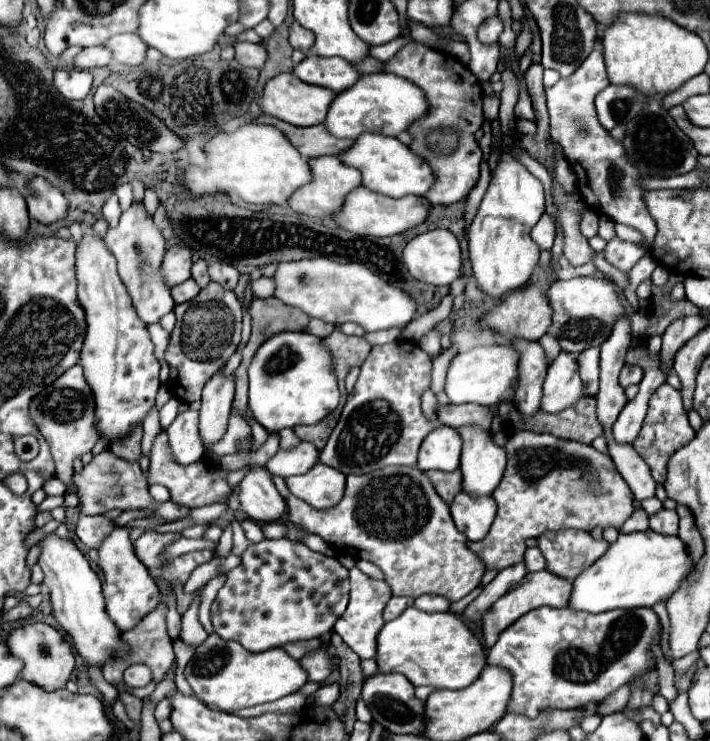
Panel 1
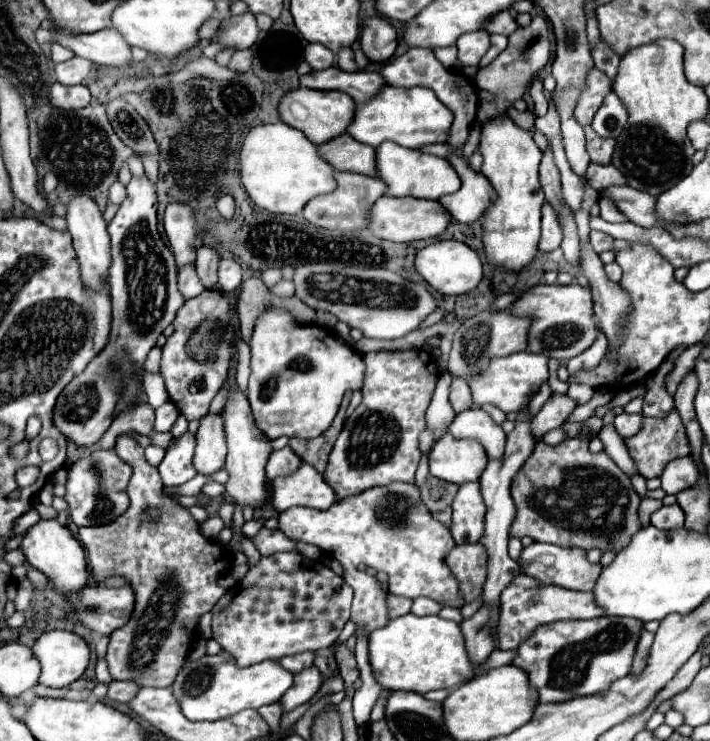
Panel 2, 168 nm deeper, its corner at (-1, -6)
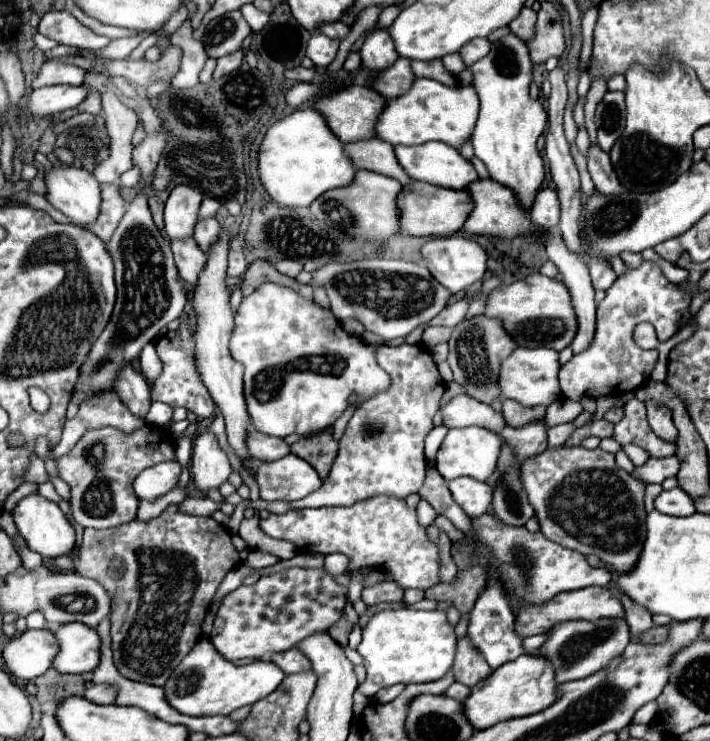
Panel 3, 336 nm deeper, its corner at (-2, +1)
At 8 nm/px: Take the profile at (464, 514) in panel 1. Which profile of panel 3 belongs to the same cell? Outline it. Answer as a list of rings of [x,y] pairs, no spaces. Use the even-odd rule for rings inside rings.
[[[456,478],[448,482],[448,488],[456,500],[456,504],[470,516],[476,518],[490,510],[492,488],[486,482],[478,482],[474,478]]]

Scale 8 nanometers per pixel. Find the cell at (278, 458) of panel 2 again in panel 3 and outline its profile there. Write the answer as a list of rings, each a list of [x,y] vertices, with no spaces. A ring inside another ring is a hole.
[[[248,426],[246,446],[248,446],[248,452],[252,454],[252,458],[266,460],[266,462],[278,460],[290,452],[290,446],[282,438],[260,434],[258,430],[254,430],[254,426]]]

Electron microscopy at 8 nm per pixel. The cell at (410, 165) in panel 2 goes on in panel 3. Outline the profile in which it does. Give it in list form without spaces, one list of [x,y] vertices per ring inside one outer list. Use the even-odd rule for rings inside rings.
[[[428,142],[422,146],[396,146],[396,158],[402,164],[402,168],[408,172],[412,180],[438,184],[444,188],[468,188],[472,182],[478,180],[478,174],[470,160],[462,158],[458,150],[452,146],[446,146],[444,142]]]

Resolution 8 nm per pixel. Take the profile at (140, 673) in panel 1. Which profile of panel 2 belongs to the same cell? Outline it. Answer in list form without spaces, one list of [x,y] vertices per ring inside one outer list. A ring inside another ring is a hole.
[[[113,681],[109,685],[109,693],[107,697],[113,701],[121,701],[121,703],[129,703],[137,693],[139,693],[141,685],[137,685],[135,681]]]

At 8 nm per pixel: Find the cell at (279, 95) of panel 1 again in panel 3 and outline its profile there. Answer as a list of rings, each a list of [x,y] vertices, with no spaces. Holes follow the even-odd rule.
[[[348,86],[340,92],[332,92],[316,100],[316,110],[324,114],[328,126],[338,138],[342,138],[342,142],[374,138],[374,130],[376,130],[378,116],[382,114],[382,106],[386,106],[386,98],[378,96],[376,90],[366,86]]]

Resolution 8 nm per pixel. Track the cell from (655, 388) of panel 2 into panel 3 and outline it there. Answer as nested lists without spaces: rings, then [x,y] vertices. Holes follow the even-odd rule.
[[[646,402],[646,408],[648,408],[648,422],[650,422],[654,434],[666,442],[674,442],[678,432],[670,418],[670,410],[666,406],[654,404],[654,402]]]

